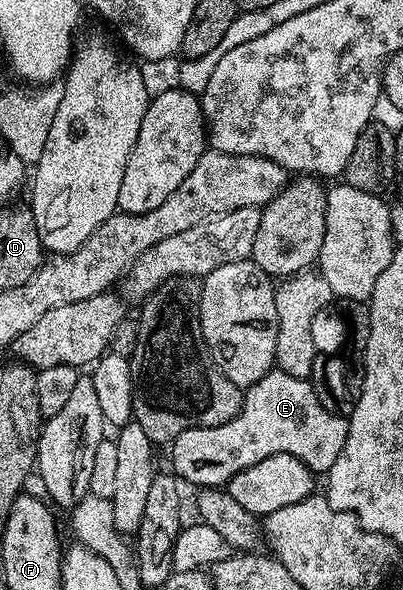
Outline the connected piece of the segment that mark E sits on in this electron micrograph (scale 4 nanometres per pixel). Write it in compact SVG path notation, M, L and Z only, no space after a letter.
M276 367L269 370L252 387L244 390L245 402L239 415L219 427L183 431L171 443L172 472L193 473L201 487L221 487L241 469L276 453L291 453L314 474L328 474L347 443L349 422L340 413L327 411L315 395L312 380L287 375Z

